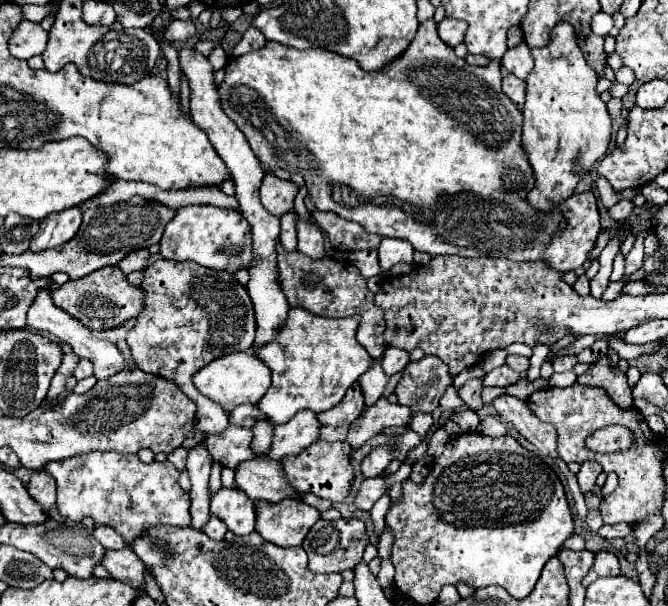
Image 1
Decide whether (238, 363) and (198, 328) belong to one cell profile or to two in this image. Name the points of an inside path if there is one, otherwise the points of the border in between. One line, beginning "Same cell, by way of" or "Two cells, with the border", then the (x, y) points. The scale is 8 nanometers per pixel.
Two cells, with the border (193, 376), (201, 368), (207, 367), (207, 364), (223, 356), (239, 352), (250, 352)

